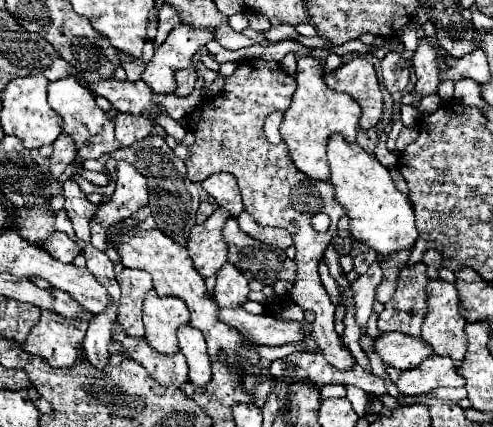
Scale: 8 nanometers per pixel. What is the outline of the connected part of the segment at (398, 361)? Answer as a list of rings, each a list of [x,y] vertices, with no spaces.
[[[382,333],[372,343],[376,355],[388,365],[396,369],[412,369],[418,367],[426,357],[434,355],[432,349],[422,343],[422,339],[414,339],[410,335],[400,333]]]

